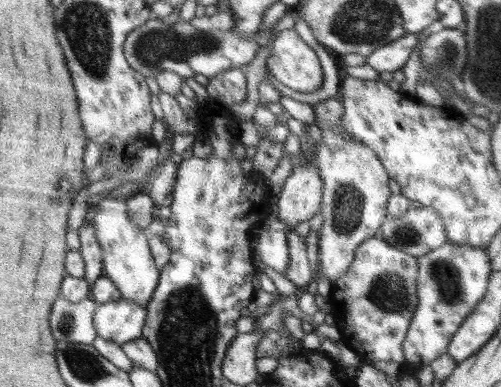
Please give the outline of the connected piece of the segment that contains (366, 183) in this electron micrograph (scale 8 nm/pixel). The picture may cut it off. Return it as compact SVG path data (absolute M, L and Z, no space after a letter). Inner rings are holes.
M340 97L328 98L313 107L316 125L320 127L321 139L316 142L316 154L310 159L293 156L293 164L305 160L319 168L324 188L320 205L323 224L318 231L318 275L333 281L349 271L359 245L373 237L385 219L389 196L389 176L372 149L357 141L340 128L343 104Z

